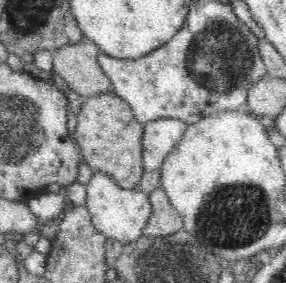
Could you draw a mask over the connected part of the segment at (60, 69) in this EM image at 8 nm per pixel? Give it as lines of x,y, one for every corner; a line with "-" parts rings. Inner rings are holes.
85,36
67,49
54,51
54,71
67,82
69,88
83,99
112,93
113,83
99,63
102,54
99,46

